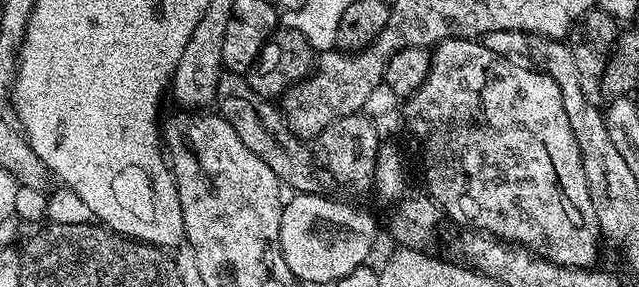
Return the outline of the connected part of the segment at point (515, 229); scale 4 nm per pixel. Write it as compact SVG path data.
M452 37L446 41L438 41L429 58L427 77L420 87L407 98L404 98L405 125L418 137L425 141L421 145L421 165L425 168L425 185L428 196L441 208L442 214L453 221L465 221L466 226L482 229L485 233L494 233L503 241L513 245L524 245L537 256L551 263L559 263L563 267L579 267L587 269L597 262L597 216L591 203L591 195L587 191L587 177L583 175L583 165L571 125L567 123L567 111L563 111L563 95L559 95L559 85L551 79L549 73L526 67L508 57L500 57L477 39Z

